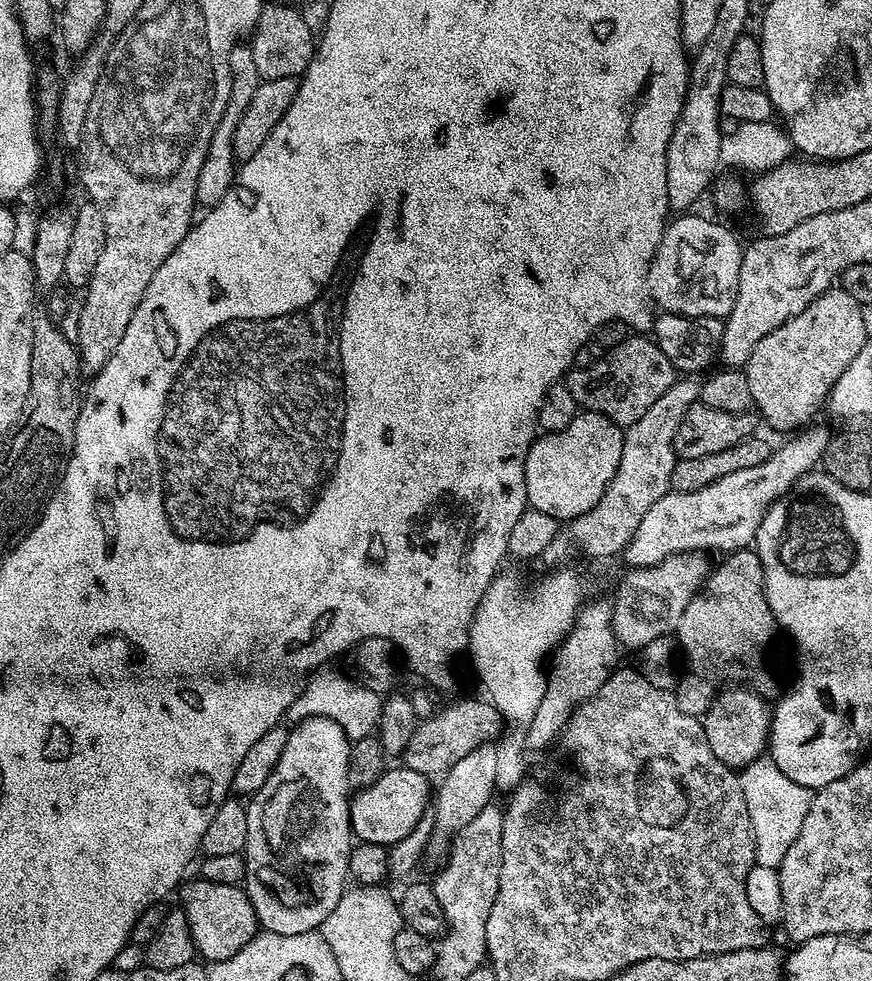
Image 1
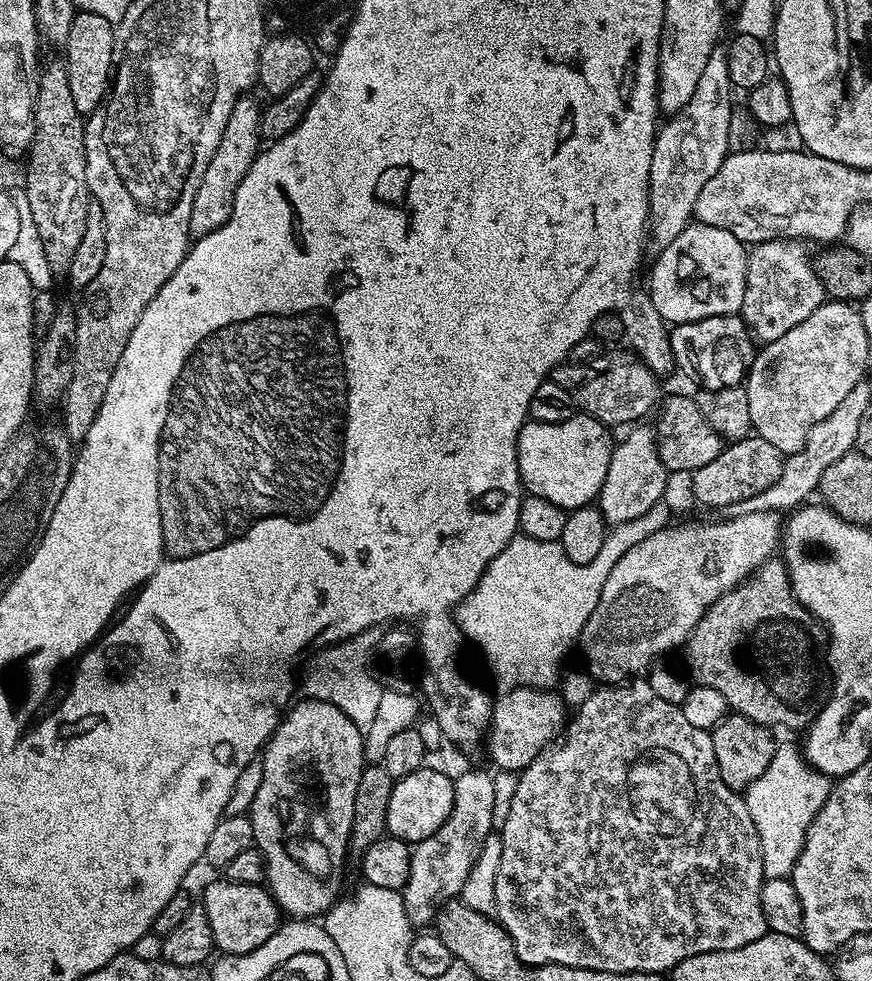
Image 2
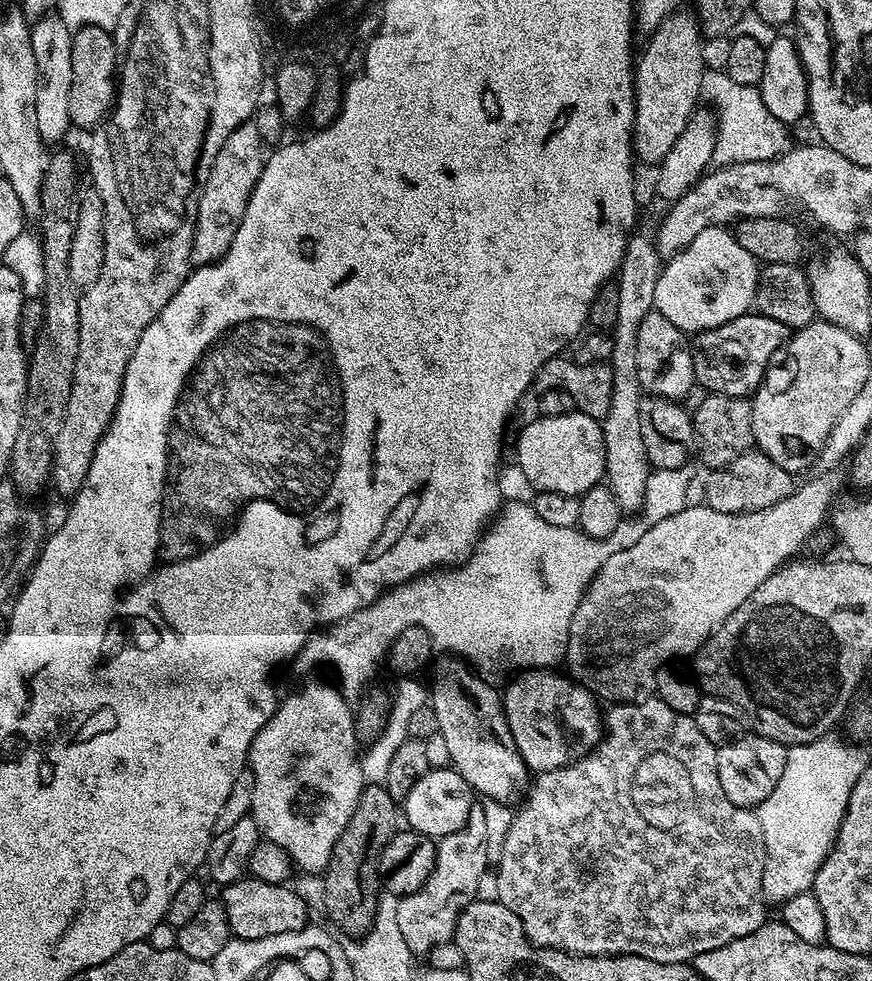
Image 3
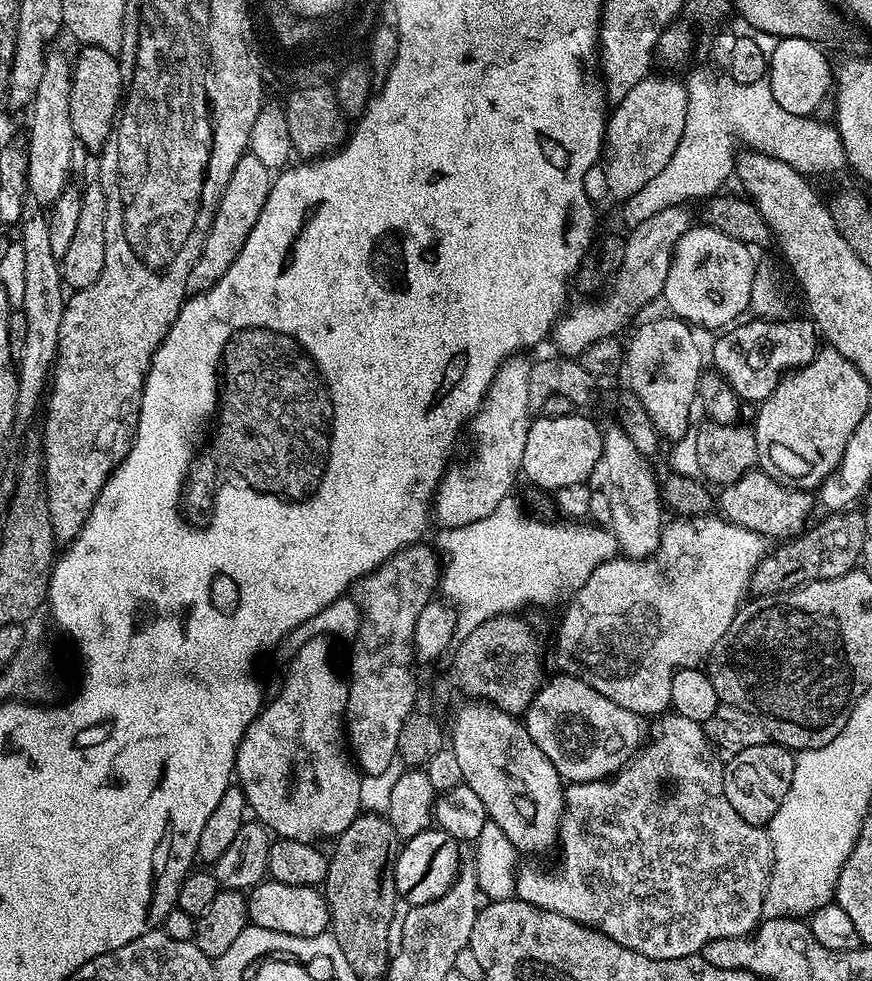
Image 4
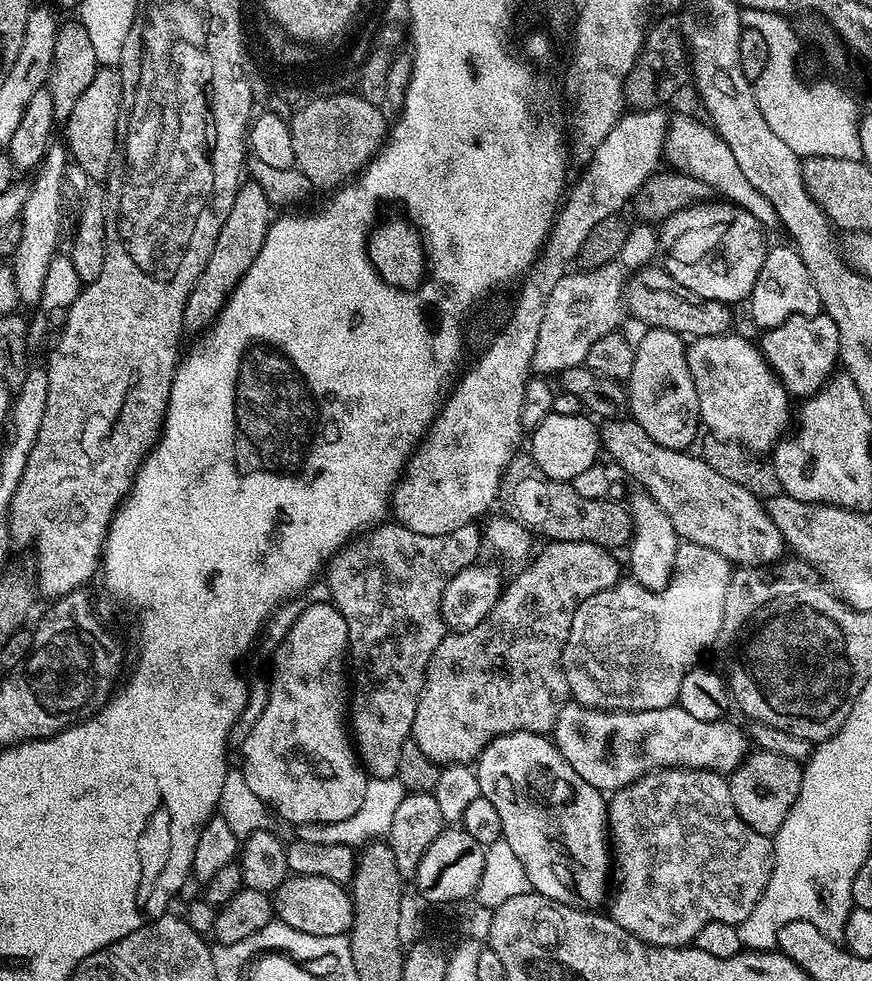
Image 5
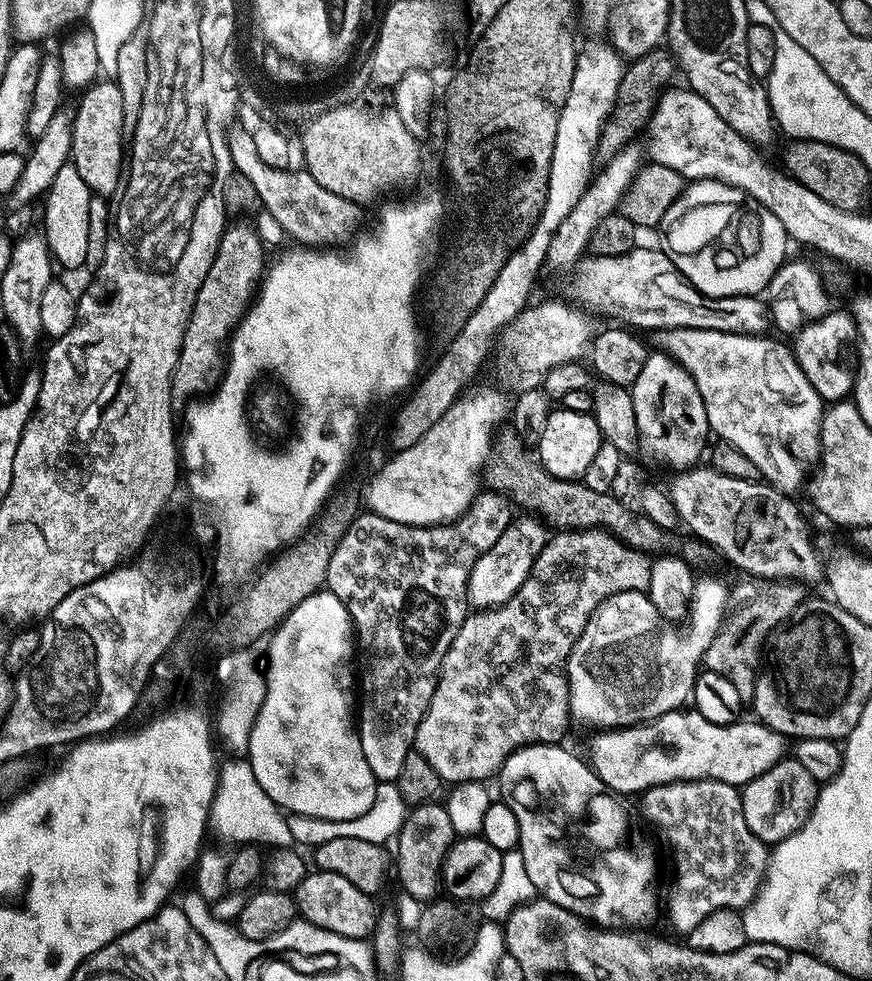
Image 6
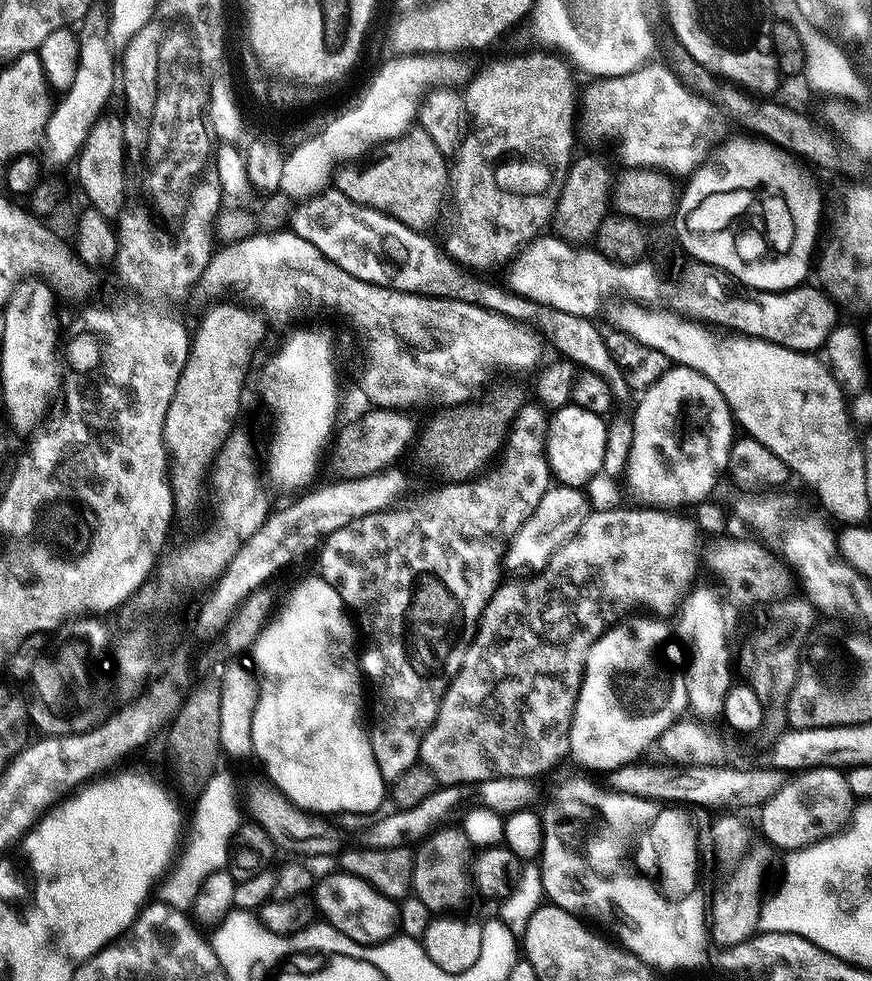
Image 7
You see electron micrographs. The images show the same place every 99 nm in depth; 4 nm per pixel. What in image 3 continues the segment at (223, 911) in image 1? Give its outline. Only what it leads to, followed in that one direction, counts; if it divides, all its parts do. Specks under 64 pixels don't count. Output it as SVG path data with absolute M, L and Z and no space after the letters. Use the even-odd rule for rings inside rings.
M241 878L233 884L223 885L222 903L228 919L228 931L238 940L270 938L274 934L296 932L305 927L308 920L308 904L284 884L271 884L251 878Z

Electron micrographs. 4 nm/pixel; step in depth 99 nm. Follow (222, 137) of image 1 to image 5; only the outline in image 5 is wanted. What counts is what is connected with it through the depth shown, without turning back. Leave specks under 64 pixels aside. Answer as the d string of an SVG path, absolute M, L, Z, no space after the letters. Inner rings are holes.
M255 182L241 183L234 206L230 206L230 214L226 214L222 230L218 230L218 242L214 242L214 250L210 250L210 262L206 262L202 274L198 274L198 282L194 282L194 290L190 290L190 298L186 298L185 333L203 333L220 315L228 295L236 289L236 283L246 274L246 270L250 270L254 258L258 258L258 250L262 250L266 242L268 225L273 219L274 205L267 200L262 186Z

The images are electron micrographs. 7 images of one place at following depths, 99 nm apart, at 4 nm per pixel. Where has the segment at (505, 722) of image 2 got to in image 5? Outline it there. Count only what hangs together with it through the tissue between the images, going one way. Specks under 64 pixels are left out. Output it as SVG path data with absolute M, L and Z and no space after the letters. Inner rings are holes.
M568 702L556 716L554 743L562 758L574 766L574 774L604 794L611 794L647 774L650 756L654 758L656 752L658 756L664 756L662 748L666 748L666 742L670 752L672 734L676 734L680 726L686 730L686 722L690 722L688 712L679 706L645 712L605 712L602 708L587 708L584 704Z

